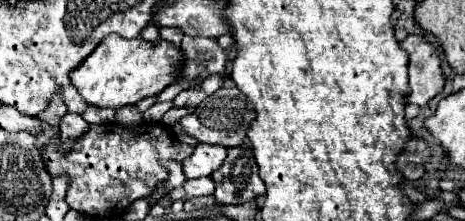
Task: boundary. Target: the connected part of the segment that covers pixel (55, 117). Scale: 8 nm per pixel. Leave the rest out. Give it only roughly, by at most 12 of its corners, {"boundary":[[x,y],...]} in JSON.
{"boundary":[[59,99],[51,101],[47,111],[39,119],[49,127],[59,129],[67,109]]}

